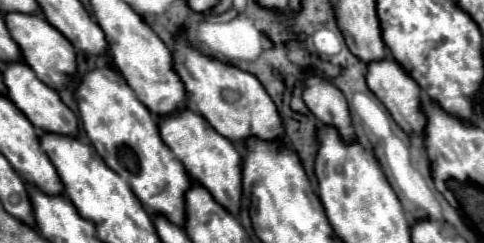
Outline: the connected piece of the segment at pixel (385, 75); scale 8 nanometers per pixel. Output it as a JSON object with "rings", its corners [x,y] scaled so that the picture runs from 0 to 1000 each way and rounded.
{"rings":[[[793,239],[793,247],[781,247],[781,255],[760,255],[756,263],[756,346],[760,346],[764,379],[798,436],[798,453],[806,461],[814,502],[835,543],[843,543],[843,551],[855,543],[855,551],[872,560],[880,486],[876,486],[876,469],[868,453],[868,420],[872,420],[868,354],[843,313],[843,296],[814,239]]]}

